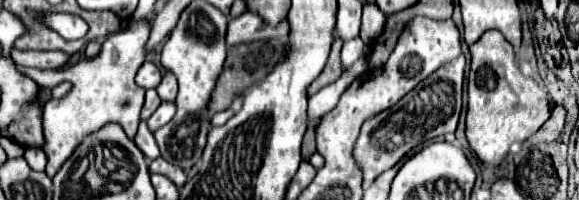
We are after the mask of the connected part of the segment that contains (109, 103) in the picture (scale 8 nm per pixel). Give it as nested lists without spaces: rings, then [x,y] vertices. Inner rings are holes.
[[[131,23],[127,29],[109,35],[97,57],[83,59],[61,71],[41,71],[17,65],[17,69],[31,77],[37,85],[57,85],[61,81],[71,81],[73,89],[61,97],[49,101],[43,109],[43,129],[45,129],[45,153],[47,153],[47,175],[55,177],[61,165],[71,157],[75,147],[93,129],[103,127],[109,121],[121,123],[125,133],[133,139],[139,125],[139,113],[143,107],[145,91],[135,83],[135,73],[147,57],[149,27],[145,23]]]

